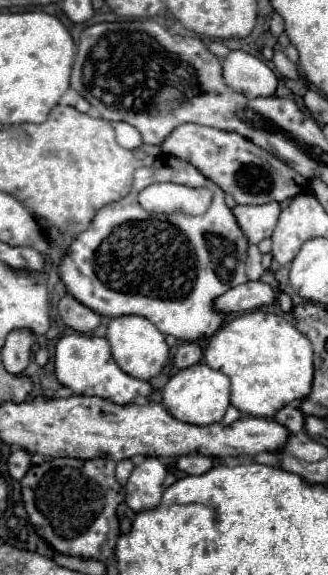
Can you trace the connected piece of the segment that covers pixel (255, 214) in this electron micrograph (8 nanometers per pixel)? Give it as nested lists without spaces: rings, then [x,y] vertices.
[[[267,202],[261,206],[235,206],[233,216],[251,244],[259,244],[263,238],[273,234],[277,216],[281,212],[279,202]]]

